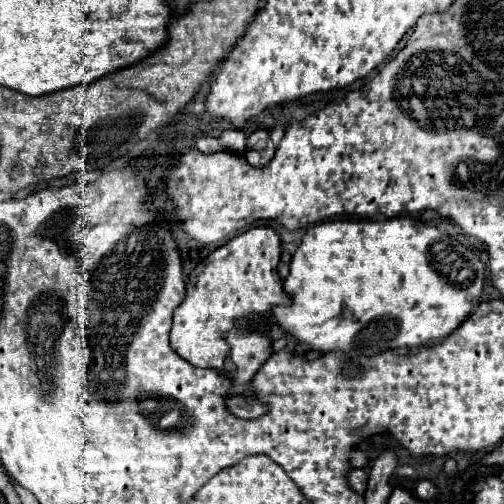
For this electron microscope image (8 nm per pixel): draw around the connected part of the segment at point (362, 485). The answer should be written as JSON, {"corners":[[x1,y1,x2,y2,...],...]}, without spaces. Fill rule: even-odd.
{"corners":[[351,470,349,474,349,484,355,492,363,494,365,488,367,488,367,472,365,470]]}

